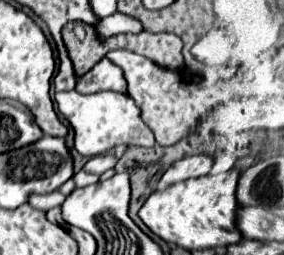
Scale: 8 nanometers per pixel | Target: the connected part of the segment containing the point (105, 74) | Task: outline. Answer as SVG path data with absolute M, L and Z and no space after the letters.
M102 58L88 74L80 76L76 86L76 92L82 92L82 94L94 94L102 90L126 92L126 80L124 80L122 68L118 68L108 58Z

